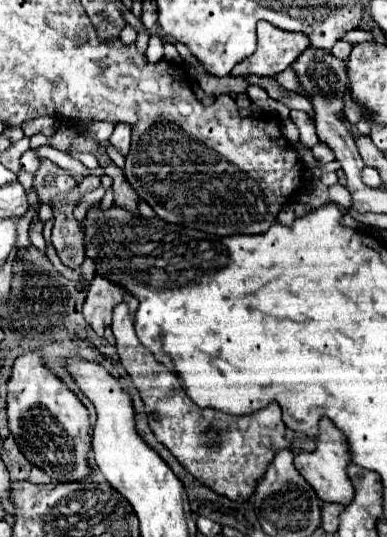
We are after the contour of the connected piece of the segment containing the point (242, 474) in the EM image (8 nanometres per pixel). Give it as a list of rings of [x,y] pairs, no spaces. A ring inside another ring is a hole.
[[[118,304],[114,308],[114,320],[112,320],[112,330],[116,336],[116,348],[118,348],[118,356],[122,366],[126,368],[126,372],[130,374],[134,386],[138,388],[142,400],[144,400],[144,410],[148,414],[148,424],[156,436],[158,442],[162,442],[174,456],[176,460],[194,476],[198,478],[202,484],[206,484],[208,488],[212,488],[214,492],[228,496],[230,500],[246,500],[252,492],[254,486],[258,482],[258,478],[266,472],[268,462],[274,458],[274,454],[282,448],[292,448],[292,452],[302,450],[314,450],[314,440],[290,430],[284,422],[282,422],[282,412],[280,406],[276,402],[270,402],[266,408],[260,408],[252,414],[246,416],[232,416],[214,408],[198,408],[188,394],[184,394],[184,388],[178,382],[178,376],[170,370],[166,370],[166,366],[162,366],[152,352],[148,352],[148,348],[144,348],[144,344],[140,344],[136,332],[134,332],[134,320],[132,314],[128,310],[128,304]]]

